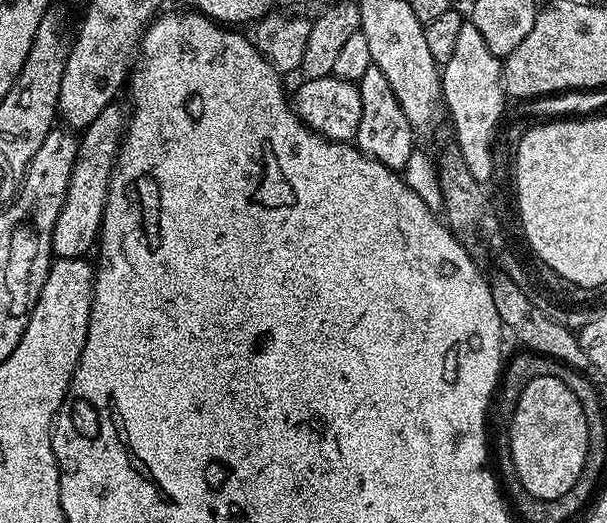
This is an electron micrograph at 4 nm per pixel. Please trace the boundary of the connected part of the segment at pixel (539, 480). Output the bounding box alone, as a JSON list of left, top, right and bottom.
[509,377,589,499]

